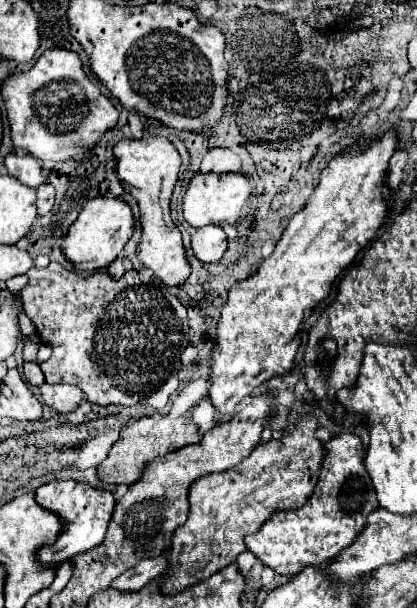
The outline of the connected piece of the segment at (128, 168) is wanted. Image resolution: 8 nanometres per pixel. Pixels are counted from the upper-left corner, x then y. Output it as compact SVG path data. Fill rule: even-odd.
M147 135L141 139L121 139L113 147L115 155L115 171L123 185L123 189L137 201L139 215L141 215L141 241L137 247L139 261L151 269L163 283L167 285L181 285L191 267L185 257L183 241L179 229L173 225L169 215L169 199L177 181L177 173L181 167L181 157L175 145L163 135Z

